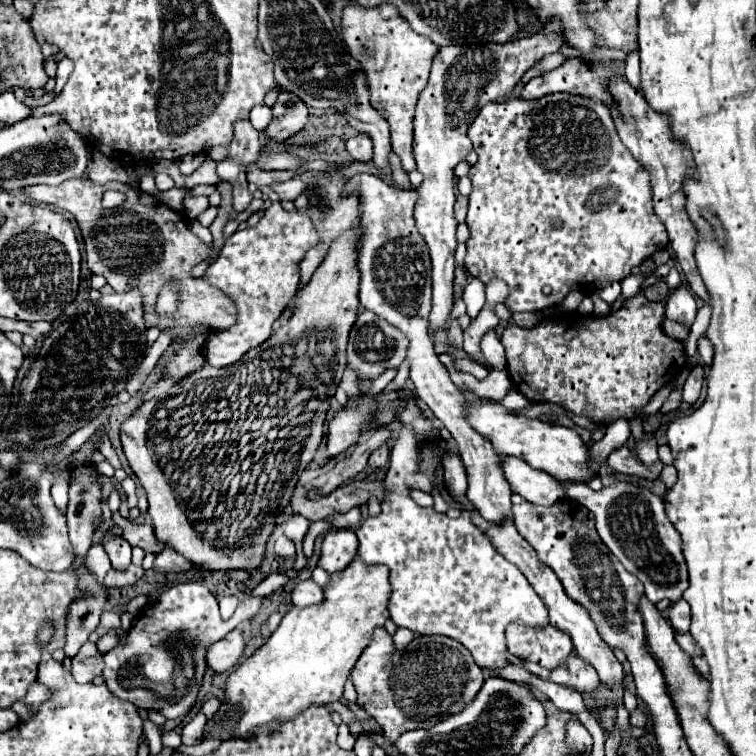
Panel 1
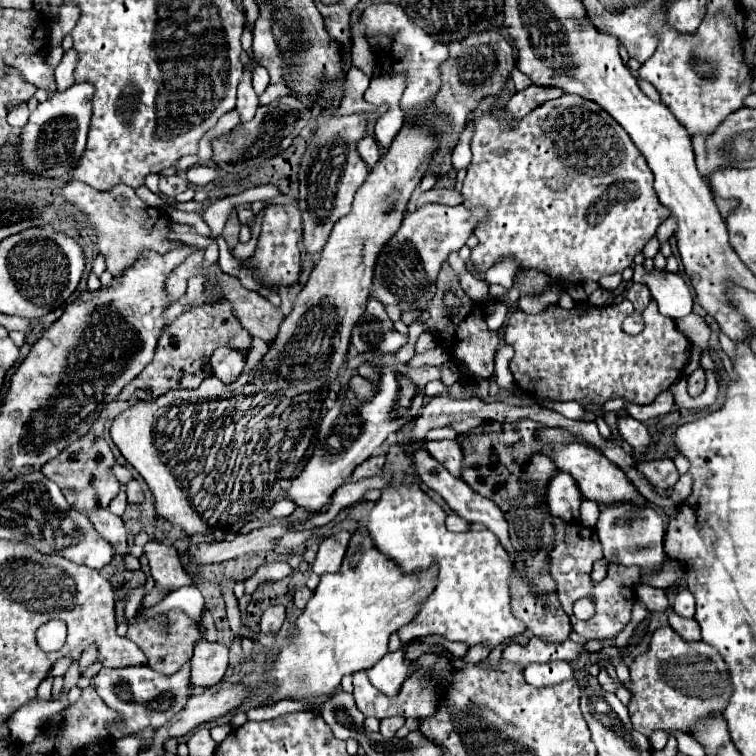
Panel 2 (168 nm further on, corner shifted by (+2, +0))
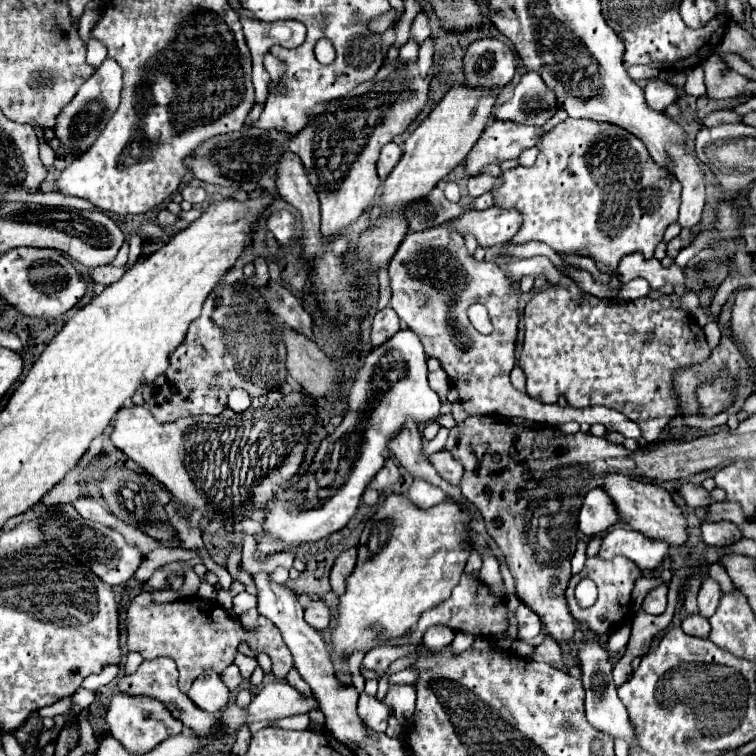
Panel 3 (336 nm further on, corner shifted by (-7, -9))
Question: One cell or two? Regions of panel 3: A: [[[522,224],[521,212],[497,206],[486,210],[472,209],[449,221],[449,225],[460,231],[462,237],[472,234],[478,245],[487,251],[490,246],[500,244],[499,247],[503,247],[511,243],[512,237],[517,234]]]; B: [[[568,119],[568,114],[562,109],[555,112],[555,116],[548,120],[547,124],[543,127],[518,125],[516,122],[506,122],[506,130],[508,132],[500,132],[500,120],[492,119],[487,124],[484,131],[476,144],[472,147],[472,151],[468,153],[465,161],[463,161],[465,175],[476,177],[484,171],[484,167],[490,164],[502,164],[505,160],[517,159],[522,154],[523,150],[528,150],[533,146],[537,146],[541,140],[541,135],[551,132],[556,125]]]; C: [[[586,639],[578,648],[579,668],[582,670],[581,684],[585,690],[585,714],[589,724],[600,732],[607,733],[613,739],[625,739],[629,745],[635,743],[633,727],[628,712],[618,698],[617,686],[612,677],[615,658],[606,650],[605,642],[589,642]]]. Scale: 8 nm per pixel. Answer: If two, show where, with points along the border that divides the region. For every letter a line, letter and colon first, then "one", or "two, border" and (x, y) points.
A: one
B: one
C: one

